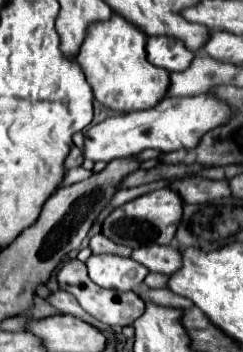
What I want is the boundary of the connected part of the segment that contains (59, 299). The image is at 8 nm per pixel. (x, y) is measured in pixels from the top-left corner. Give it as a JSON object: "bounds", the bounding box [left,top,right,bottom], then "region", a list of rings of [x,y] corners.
{"bounds":[47,290,97,324],"region":[[[57,290],[53,294],[47,296],[47,302],[57,308],[61,314],[71,314],[71,316],[79,316],[83,318],[85,322],[91,322],[91,324],[97,324],[97,320],[89,318],[89,314],[79,306],[79,302],[69,294],[69,292],[63,292],[63,290]]]}

